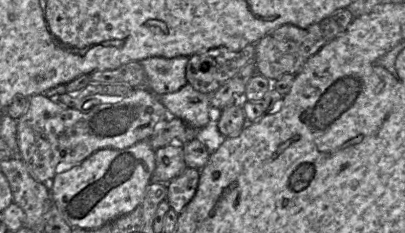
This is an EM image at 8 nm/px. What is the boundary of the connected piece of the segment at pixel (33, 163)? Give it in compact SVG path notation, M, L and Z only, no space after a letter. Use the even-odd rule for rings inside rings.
M146 88L123 97L109 97L89 109L65 107L44 94L28 99L26 112L17 119L20 159L38 182L52 181L60 163L83 162L100 149L124 149L147 140L156 125L169 116L158 96Z

